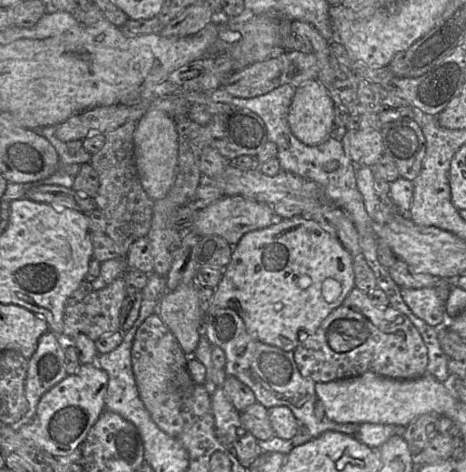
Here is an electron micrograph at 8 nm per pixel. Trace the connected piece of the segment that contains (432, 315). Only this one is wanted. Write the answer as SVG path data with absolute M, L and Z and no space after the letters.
M435 287L401 288L400 294L415 316L436 328L444 325L447 320L445 302L439 298Z

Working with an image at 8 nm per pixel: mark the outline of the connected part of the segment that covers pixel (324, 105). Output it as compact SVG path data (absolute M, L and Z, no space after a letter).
M308 80L295 90L288 111L293 135L308 146L324 143L334 127L334 102L317 80Z

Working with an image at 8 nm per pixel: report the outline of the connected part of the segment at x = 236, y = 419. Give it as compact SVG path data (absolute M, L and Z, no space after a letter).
M217 388L211 396L212 412L215 418L216 437L221 433L229 435L228 444L237 438L237 429L242 428L240 421L240 412L238 412L223 388Z

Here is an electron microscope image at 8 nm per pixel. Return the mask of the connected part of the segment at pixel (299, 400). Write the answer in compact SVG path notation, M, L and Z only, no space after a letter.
M216 309L213 315L209 317L204 316L202 334L211 346L219 347L224 351L226 357L224 372L226 376L236 377L248 386L254 393L256 402L263 405L266 409L269 410L276 406L289 408L297 421L298 427L301 427L302 433L296 434L289 440L283 440L274 436L267 441L257 441L260 453L279 452L287 456L293 448L305 444L327 431L352 435L373 449L378 449L394 435L403 437L406 426L369 423L338 424L328 420L326 417L318 420L314 415L314 405L317 401L315 393L316 383L304 378L300 374L293 357L294 353L292 351L285 352L251 337L246 330L243 320L234 310Z

